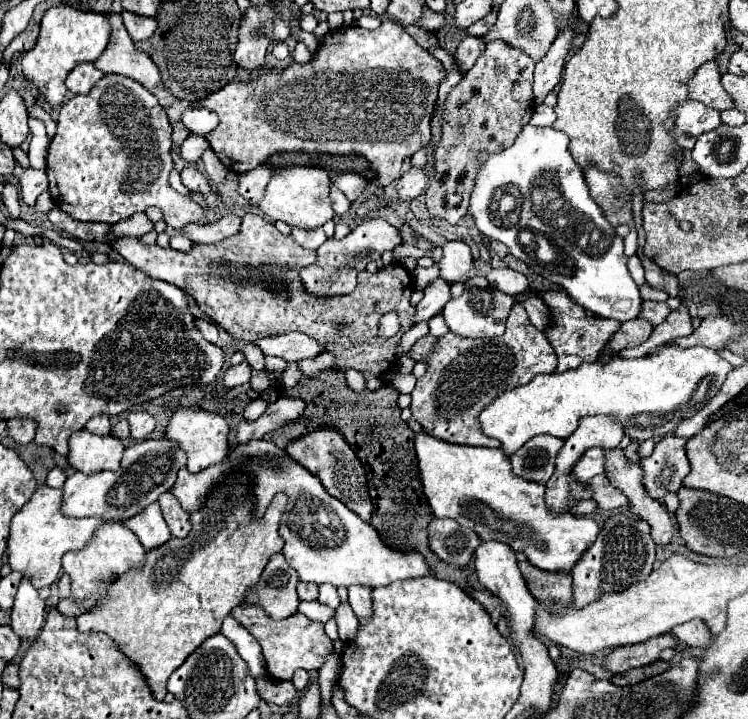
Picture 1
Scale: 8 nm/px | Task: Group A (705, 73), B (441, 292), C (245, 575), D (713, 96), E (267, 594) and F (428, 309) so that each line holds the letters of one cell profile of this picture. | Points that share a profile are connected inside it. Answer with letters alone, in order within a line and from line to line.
A D
B F
C
E

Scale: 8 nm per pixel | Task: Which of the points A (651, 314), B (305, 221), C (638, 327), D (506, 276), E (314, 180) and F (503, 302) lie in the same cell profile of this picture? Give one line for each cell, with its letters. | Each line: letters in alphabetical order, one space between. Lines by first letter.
A
B E
C
D
F

